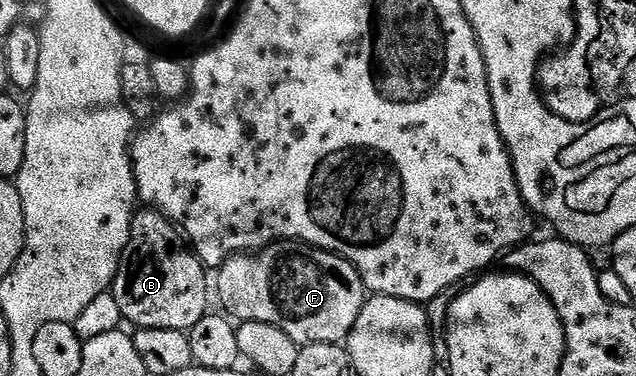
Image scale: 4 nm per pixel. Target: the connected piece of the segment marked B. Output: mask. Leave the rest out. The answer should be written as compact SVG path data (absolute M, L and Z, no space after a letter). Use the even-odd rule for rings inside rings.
M143 211L131 218L130 240L125 244L120 254L120 264L116 277L112 281L110 294L117 301L121 318L129 321L136 329L183 329L185 331L194 327L206 316L204 309L210 301L210 281L204 278L205 266L200 264L198 257L189 252L179 253L168 246L168 237L163 233L165 222L154 211Z

